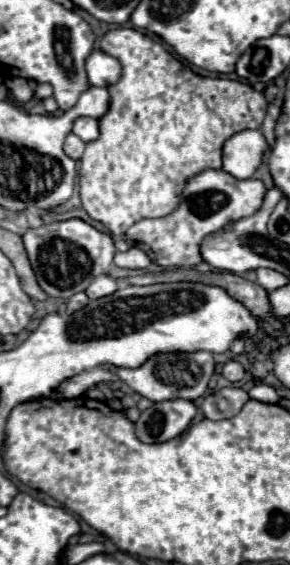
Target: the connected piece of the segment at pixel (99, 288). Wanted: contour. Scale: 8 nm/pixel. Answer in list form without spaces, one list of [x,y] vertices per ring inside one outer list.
[[[99,275],[93,279],[93,283],[87,287],[87,297],[97,299],[97,297],[107,297],[109,293],[117,291],[117,281],[111,279],[109,275]]]

